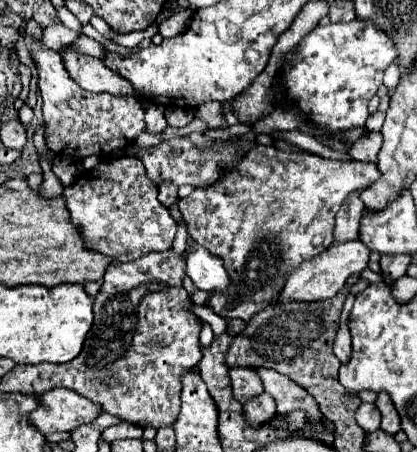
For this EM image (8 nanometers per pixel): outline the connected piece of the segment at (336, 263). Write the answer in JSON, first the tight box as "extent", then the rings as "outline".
{"extent":[279,241,369,301],"outline":[[[345,241],[343,245],[331,245],[331,249],[327,249],[327,253],[321,253],[319,257],[313,257],[309,261],[305,261],[303,265],[299,265],[295,269],[295,273],[291,273],[291,277],[285,283],[285,289],[279,295],[279,301],[283,299],[295,299],[295,301],[321,301],[321,299],[329,299],[335,297],[337,291],[345,285],[345,279],[353,273],[361,273],[367,267],[369,261],[369,249],[359,241]]]}

